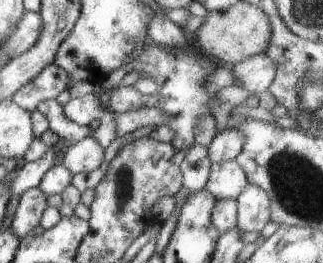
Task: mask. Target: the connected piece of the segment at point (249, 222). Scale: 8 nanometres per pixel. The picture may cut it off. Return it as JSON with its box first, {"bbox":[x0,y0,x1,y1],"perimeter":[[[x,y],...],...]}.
{"bbox":[237,184,269,232],"perimeter":[[[246,184],[237,199],[237,227],[242,232],[259,232],[269,221],[267,194],[254,184]]]}

